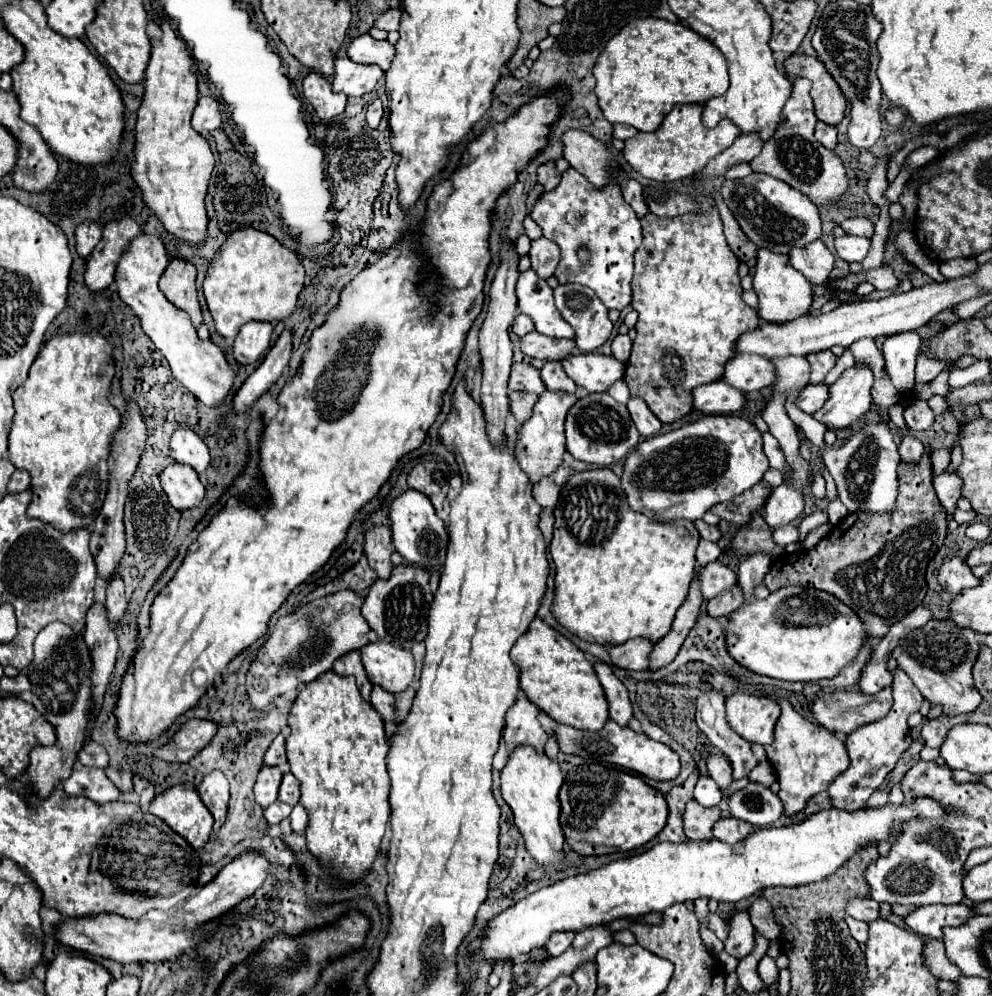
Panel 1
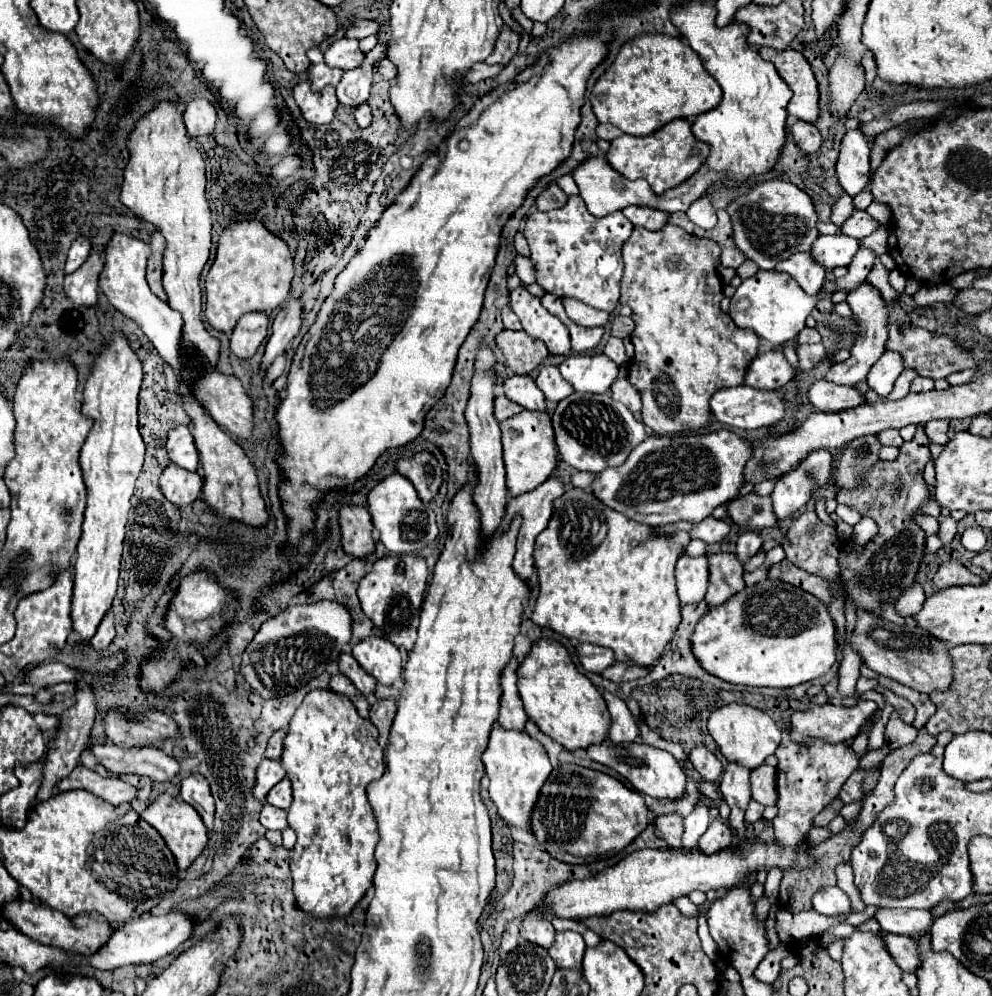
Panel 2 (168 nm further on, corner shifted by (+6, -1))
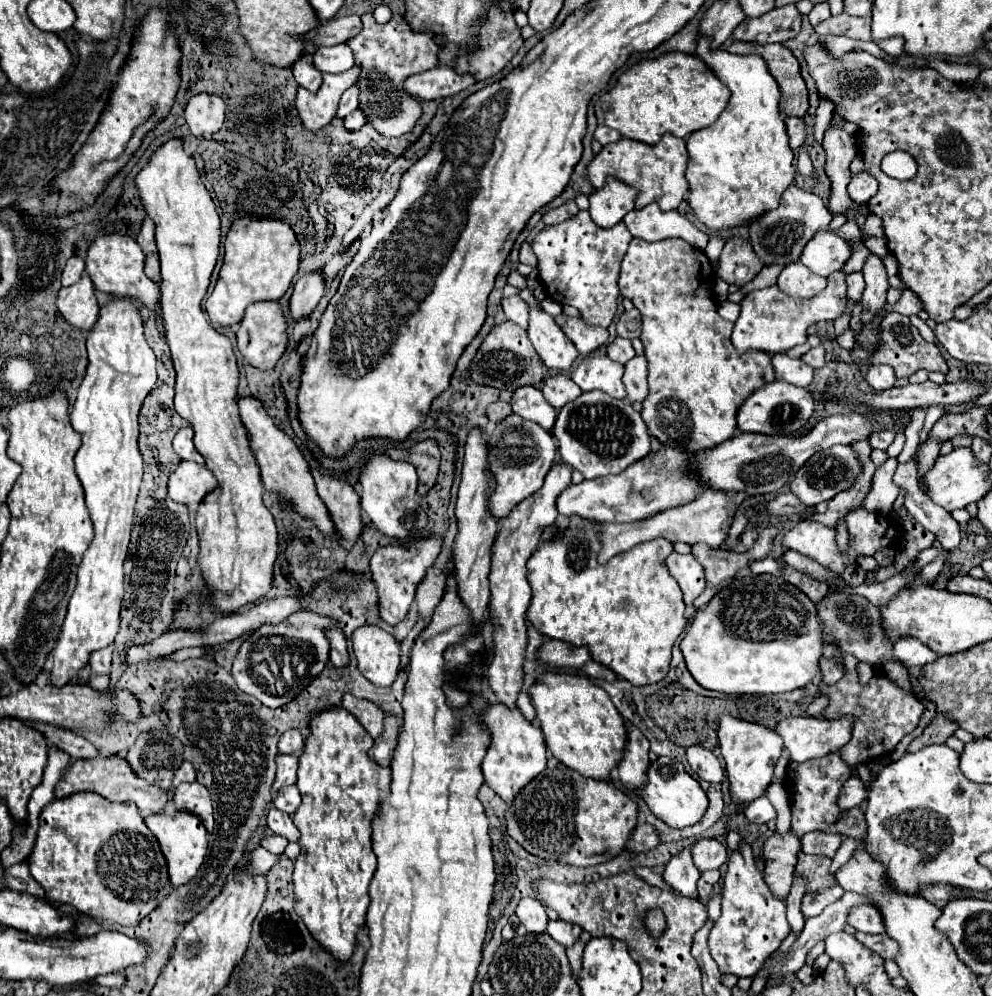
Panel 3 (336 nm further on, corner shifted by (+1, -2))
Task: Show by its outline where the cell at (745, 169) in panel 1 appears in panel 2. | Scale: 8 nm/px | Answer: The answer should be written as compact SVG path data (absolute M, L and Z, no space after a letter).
M701 197L701 199L697 199L693 205L691 205L691 209L687 211L687 217L695 223L695 225L699 225L701 229L713 229L715 227L715 223L717 223L717 215L715 215L715 211L713 211L713 207L711 207L711 203L709 203L709 197Z

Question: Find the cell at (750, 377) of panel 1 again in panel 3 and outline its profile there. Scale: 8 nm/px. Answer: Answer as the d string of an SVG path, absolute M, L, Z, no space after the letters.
M772 354L772 366L774 366L776 380L782 380L794 386L808 386L812 382L814 370L806 362L794 360L788 354Z

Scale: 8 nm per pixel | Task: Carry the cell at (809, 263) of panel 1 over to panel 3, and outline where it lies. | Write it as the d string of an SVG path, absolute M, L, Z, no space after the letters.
M794 262L780 272L778 286L790 296L812 298L822 288L826 288L826 278L812 274L806 266L802 266L802 262Z

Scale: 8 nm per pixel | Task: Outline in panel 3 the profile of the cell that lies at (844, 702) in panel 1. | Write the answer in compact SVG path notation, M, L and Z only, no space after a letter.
M790 716L778 722L776 732L784 738L784 748L790 754L790 760L794 762L806 762L812 758L822 758L824 754L830 752L838 752L852 736L852 728L854 728L854 720L850 716L838 718L838 720L826 720L822 716L814 718L814 716Z

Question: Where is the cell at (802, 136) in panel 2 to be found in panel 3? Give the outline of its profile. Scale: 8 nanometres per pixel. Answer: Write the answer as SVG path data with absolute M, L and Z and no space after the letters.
M786 118L786 130L790 136L790 146L800 150L806 142L806 124L802 118Z

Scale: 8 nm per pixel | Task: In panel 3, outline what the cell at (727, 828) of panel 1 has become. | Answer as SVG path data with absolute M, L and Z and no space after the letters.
M700 838L692 850L694 864L700 872L720 868L728 860L728 848L718 838Z

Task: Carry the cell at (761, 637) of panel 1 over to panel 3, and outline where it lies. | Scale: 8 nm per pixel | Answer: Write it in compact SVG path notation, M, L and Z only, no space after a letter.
M750 570L738 572L732 584L720 590L706 608L696 612L694 622L680 642L686 666L696 682L724 694L778 694L804 688L816 674L820 674L824 648L826 642L822 642L822 622L818 622L816 604L780 576L762 574L752 578Z

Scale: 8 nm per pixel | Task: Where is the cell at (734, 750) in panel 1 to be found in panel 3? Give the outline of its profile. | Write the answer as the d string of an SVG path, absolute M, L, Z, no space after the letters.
M742 838L728 860L728 872L722 888L722 916L712 926L708 938L710 954L722 974L754 976L766 958L778 950L788 932L790 926L786 920L786 904L770 894L762 874L756 868L752 846Z

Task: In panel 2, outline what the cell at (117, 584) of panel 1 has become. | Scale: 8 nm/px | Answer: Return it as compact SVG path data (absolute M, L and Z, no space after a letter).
M109 611L107 617L105 617L105 621L101 621L95 637L89 643L91 643L91 647L95 651L103 651L103 649L107 649L111 645L113 637L115 637L115 619L113 619L113 613Z

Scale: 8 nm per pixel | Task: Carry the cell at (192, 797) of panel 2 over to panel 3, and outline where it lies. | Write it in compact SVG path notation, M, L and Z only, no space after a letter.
M190 782L190 784L180 784L174 792L174 802L178 810L186 810L196 814L202 824L206 826L208 832L214 828L214 818L212 818L212 798L200 782Z

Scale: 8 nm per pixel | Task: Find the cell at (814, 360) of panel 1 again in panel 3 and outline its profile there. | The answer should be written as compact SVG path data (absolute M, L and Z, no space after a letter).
M824 346L810 348L810 350L802 356L802 360L804 360L808 366L812 366L812 368L822 368L824 362L826 362L826 350L824 350Z

